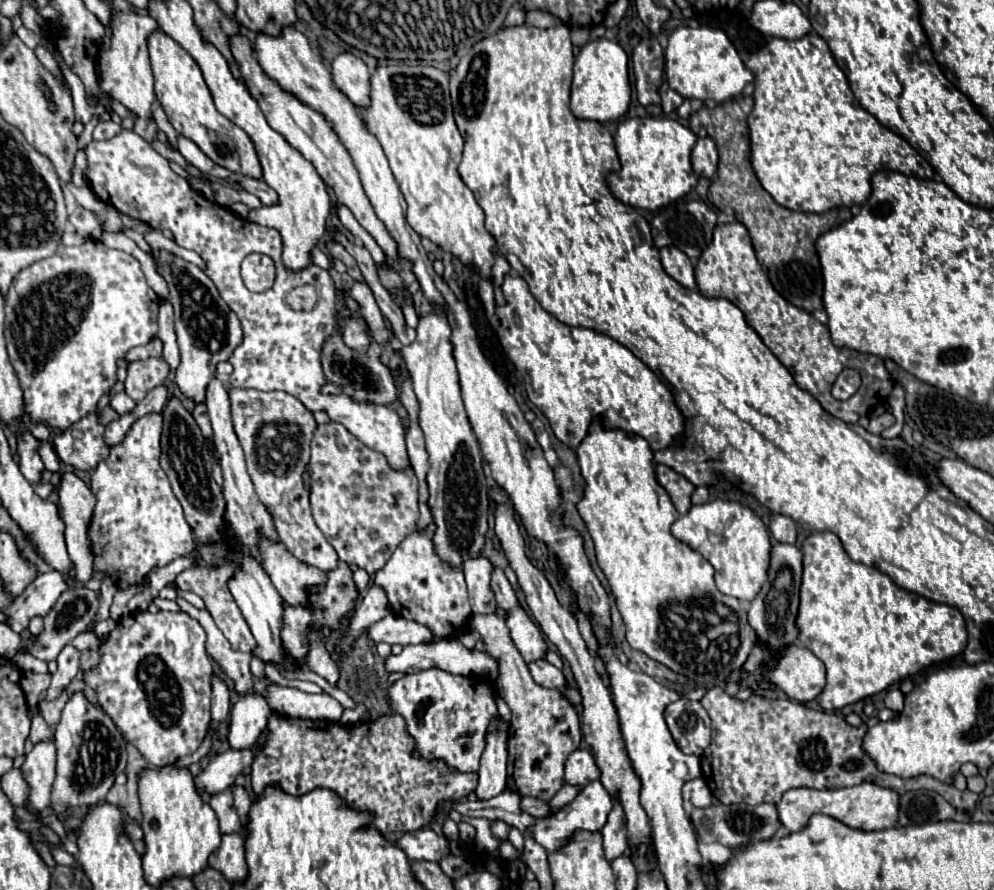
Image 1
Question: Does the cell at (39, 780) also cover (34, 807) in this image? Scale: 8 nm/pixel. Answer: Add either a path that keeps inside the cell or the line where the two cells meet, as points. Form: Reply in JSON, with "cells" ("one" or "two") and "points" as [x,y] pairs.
{"cells":"one","points":[[41,794]]}

